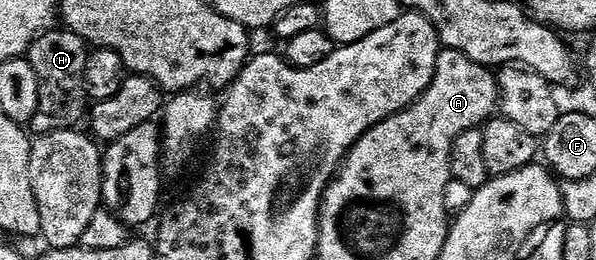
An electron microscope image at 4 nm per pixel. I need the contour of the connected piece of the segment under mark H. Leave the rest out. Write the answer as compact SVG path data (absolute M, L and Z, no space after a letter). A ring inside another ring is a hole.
M51 28L42 31L35 38L28 51L28 61L40 88L40 100L36 116L28 126L35 135L51 134L57 130L72 130L88 114L88 95L86 92L86 60L88 44L80 35L65 28Z

